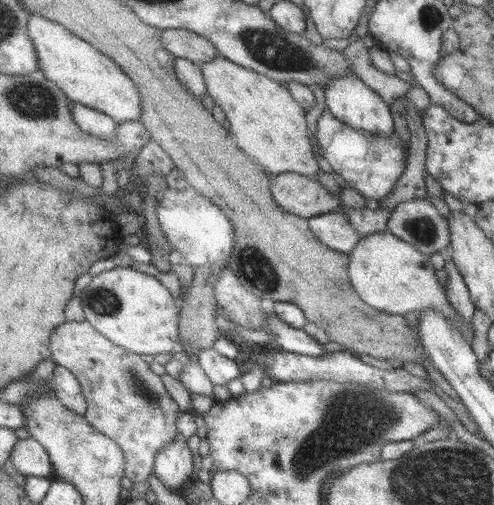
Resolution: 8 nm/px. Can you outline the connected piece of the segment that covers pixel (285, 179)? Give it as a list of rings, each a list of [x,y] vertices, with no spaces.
[[[280,173],[270,176],[273,198],[288,213],[308,219],[337,211],[341,207],[342,201],[317,179],[300,173]]]

